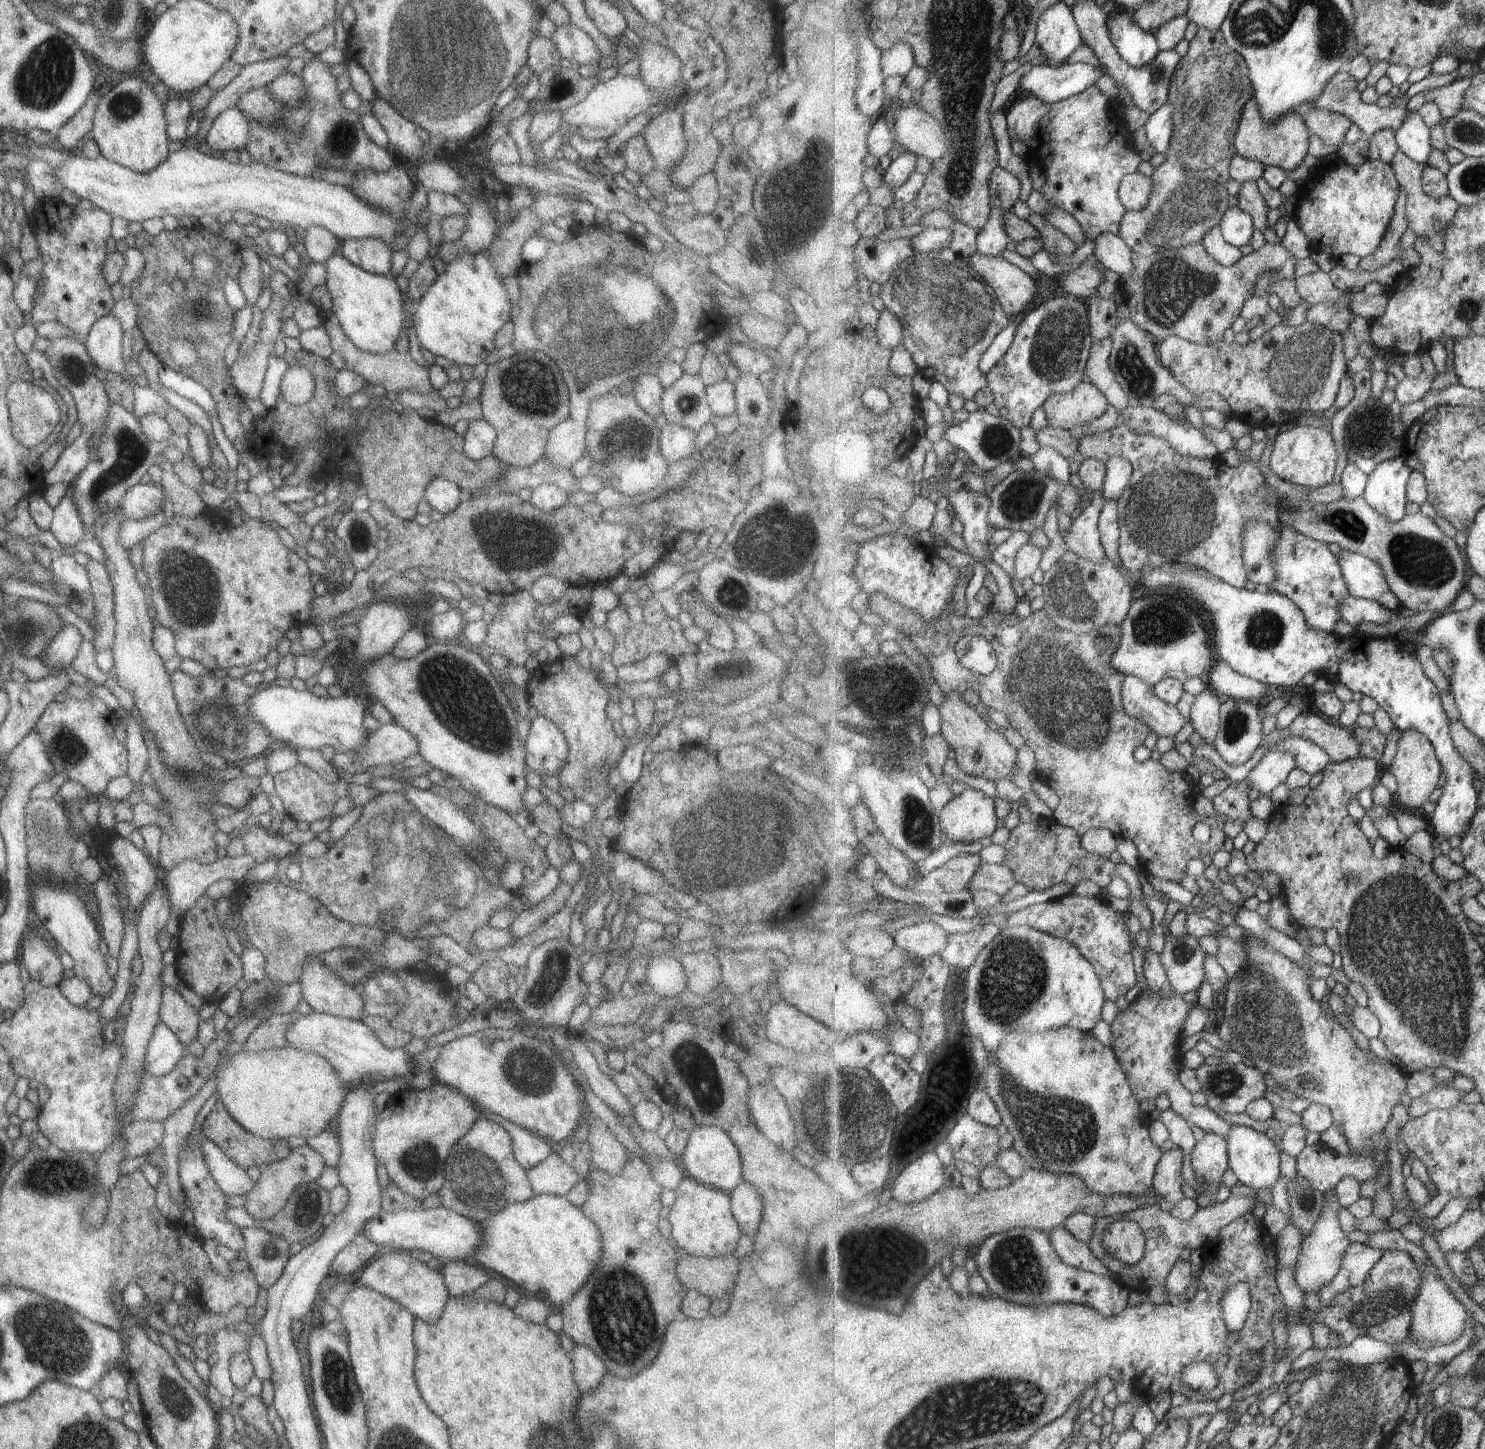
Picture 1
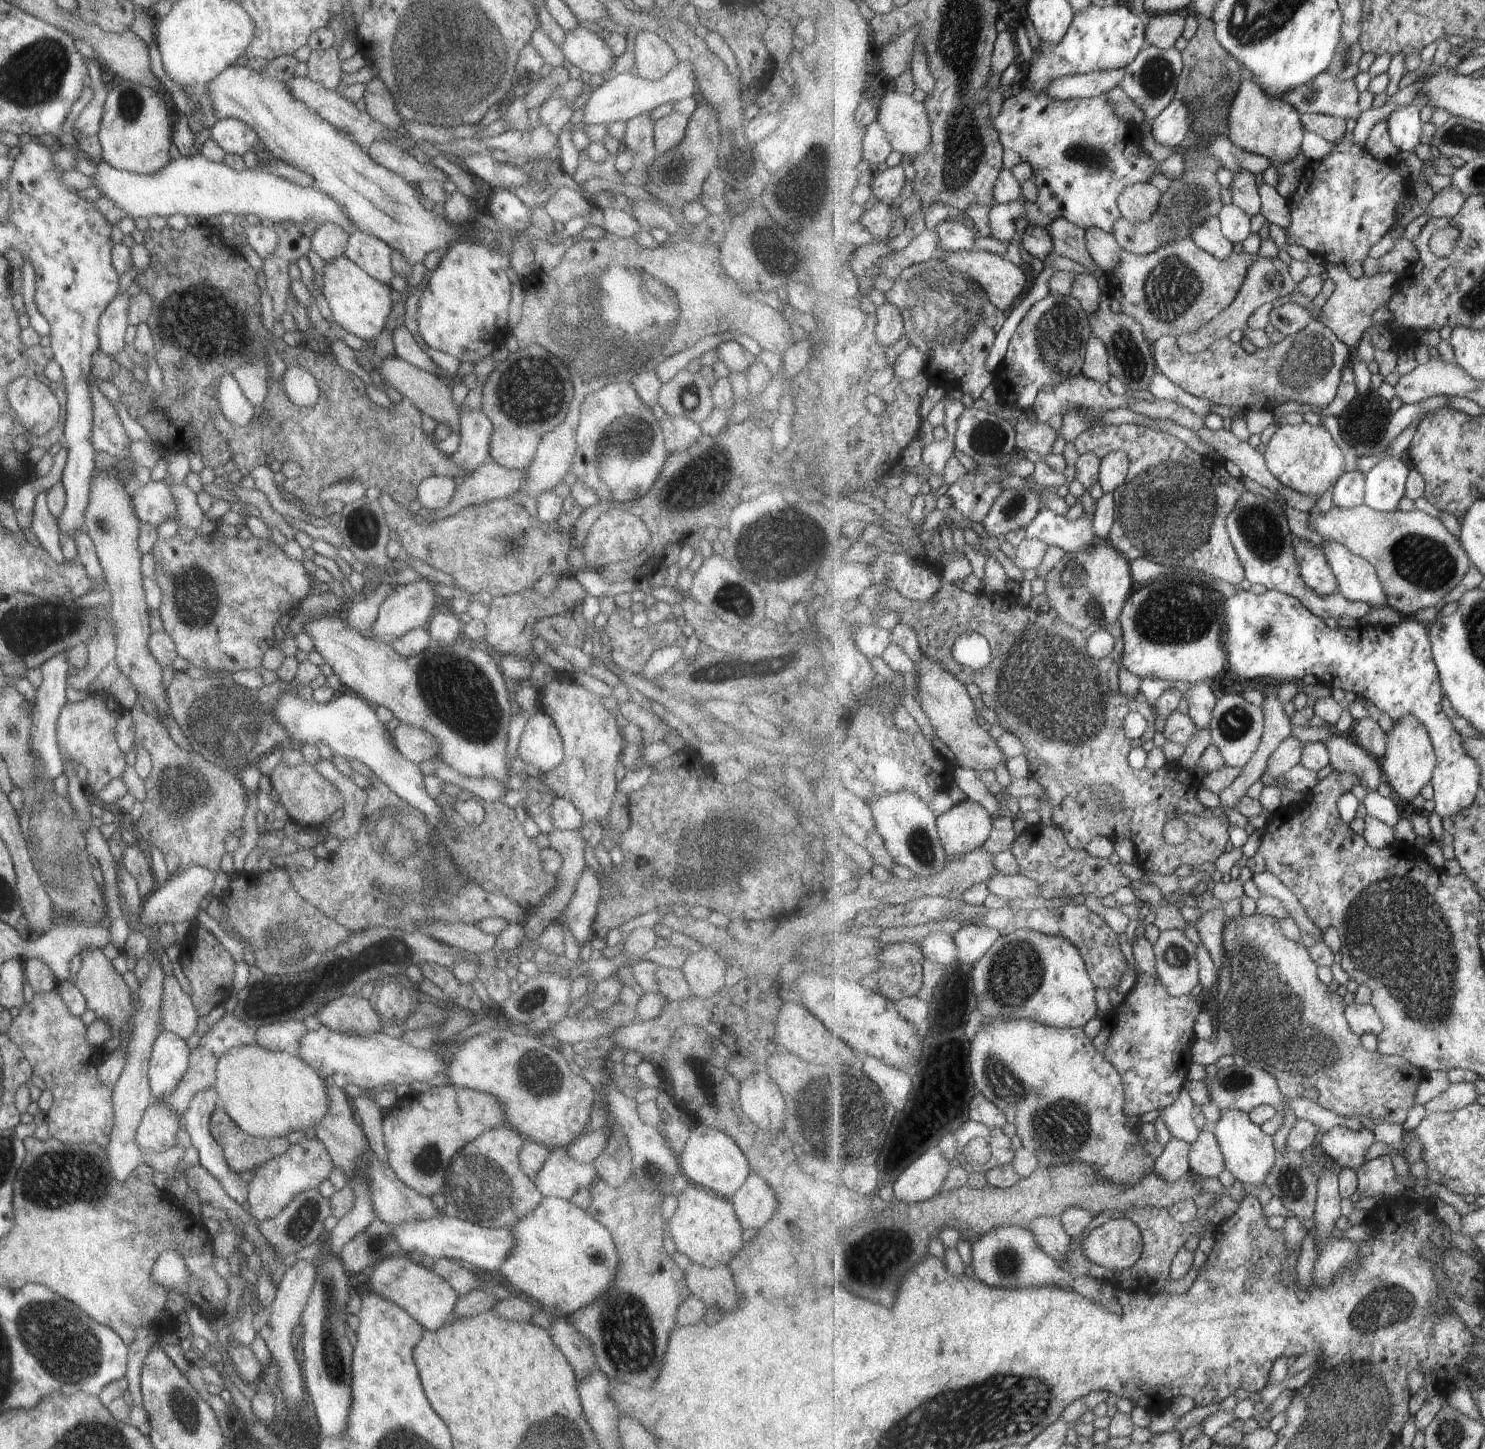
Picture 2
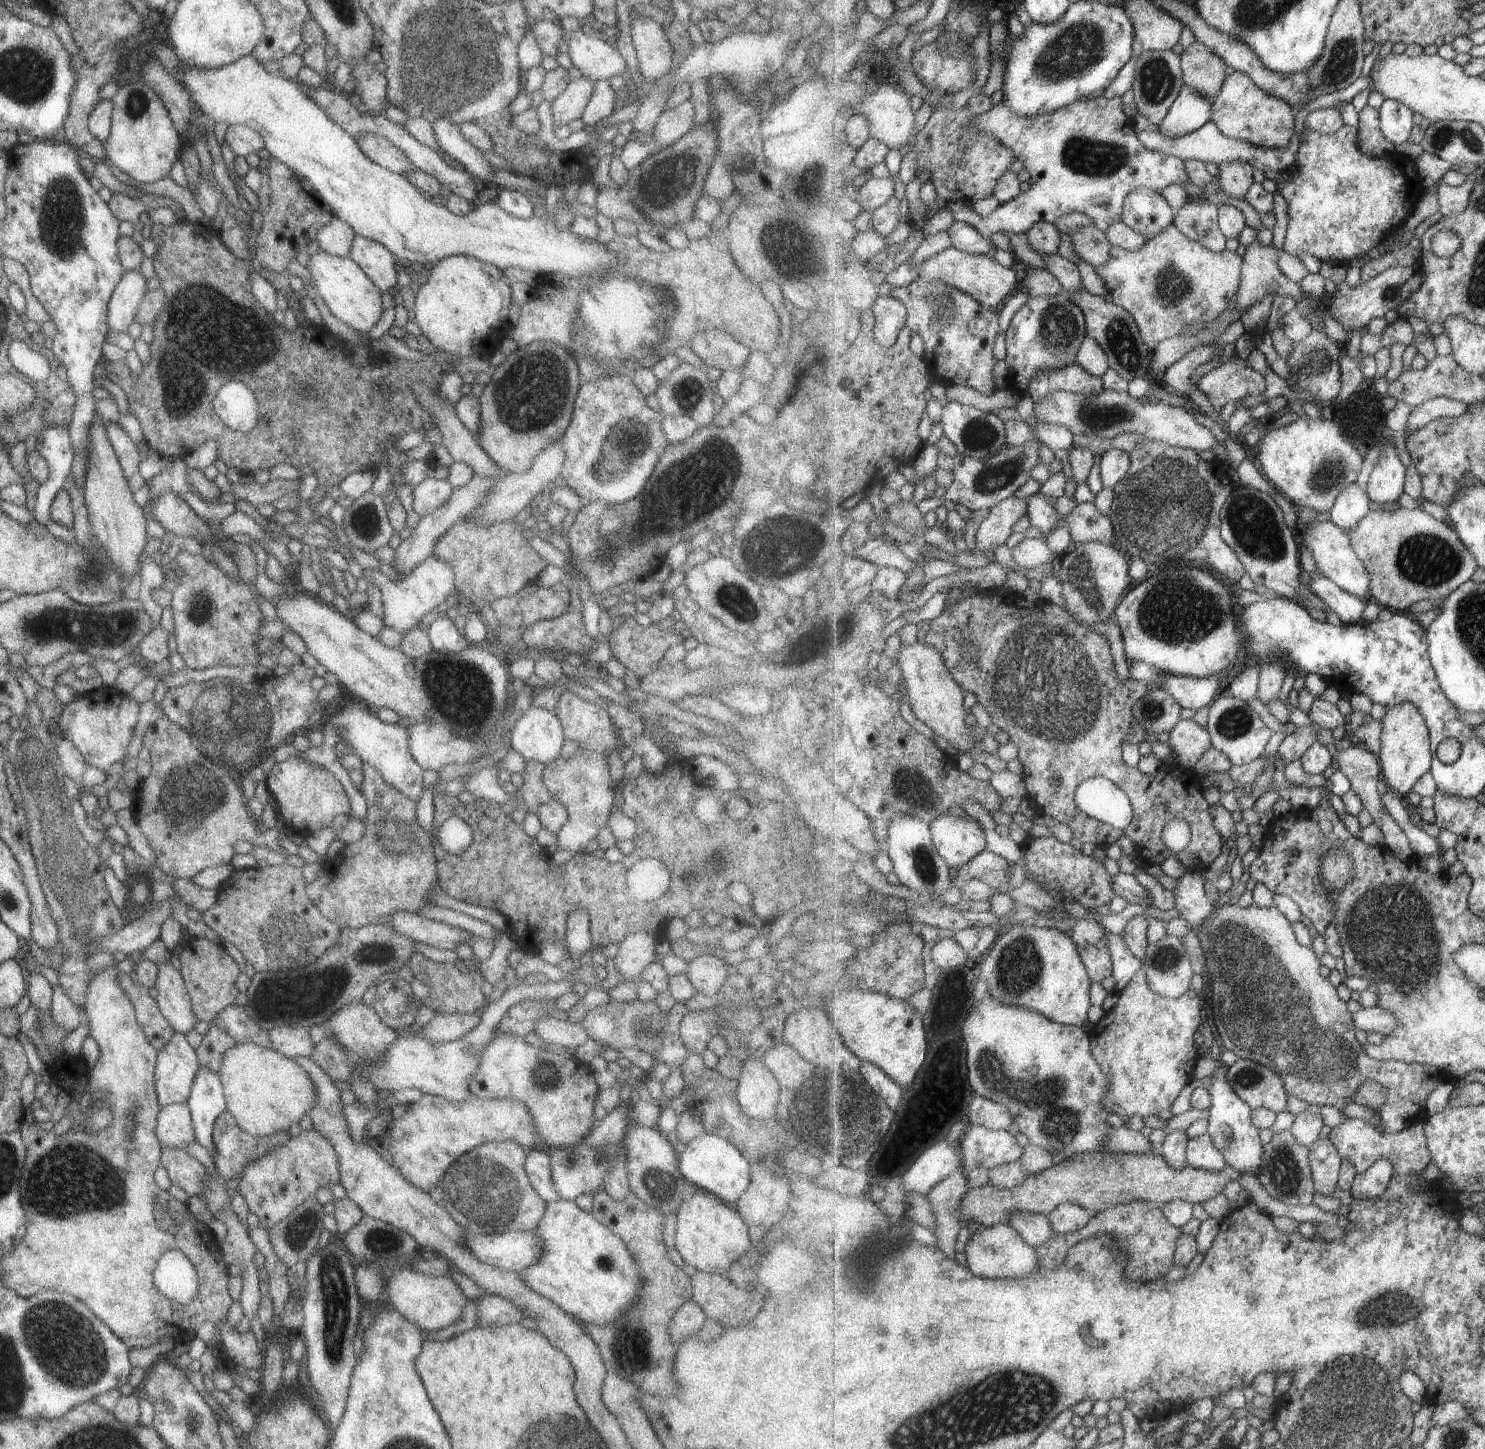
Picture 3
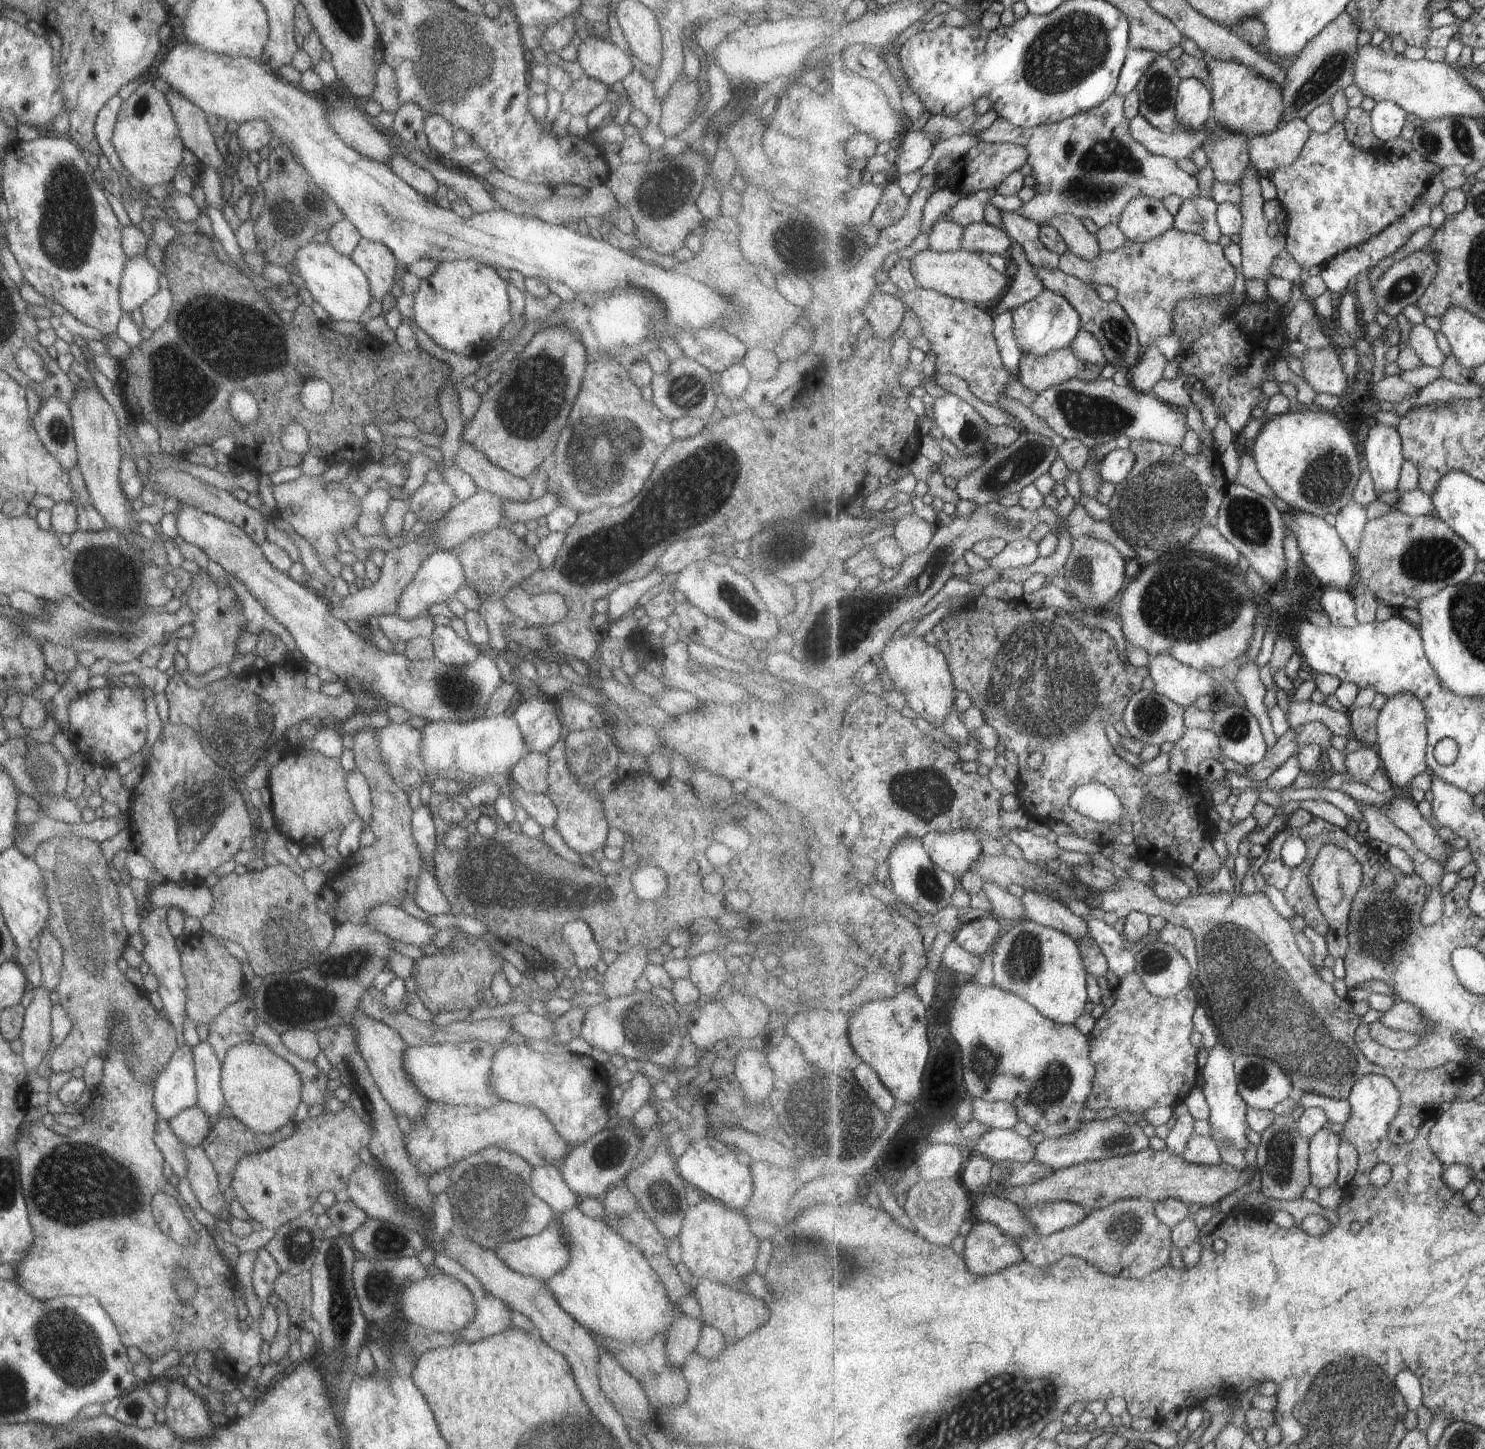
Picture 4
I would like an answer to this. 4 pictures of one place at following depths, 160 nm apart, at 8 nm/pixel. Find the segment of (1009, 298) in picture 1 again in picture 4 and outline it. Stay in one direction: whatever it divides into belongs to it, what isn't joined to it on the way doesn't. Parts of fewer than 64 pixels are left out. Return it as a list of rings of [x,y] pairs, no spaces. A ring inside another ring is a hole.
[[[925,249],[912,259],[912,271],[919,287],[933,289],[965,302],[974,302],[981,307],[991,306],[999,296],[1007,292],[1011,284],[1011,278],[987,263],[982,253],[967,249],[949,252]]]

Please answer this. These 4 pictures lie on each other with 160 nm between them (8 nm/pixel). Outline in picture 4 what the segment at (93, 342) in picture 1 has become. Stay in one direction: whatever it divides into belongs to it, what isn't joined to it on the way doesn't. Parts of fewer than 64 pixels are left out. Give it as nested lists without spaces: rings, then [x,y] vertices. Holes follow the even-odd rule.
[[[145,254],[126,259],[119,283],[119,306],[122,312],[132,312],[151,298],[159,289],[157,278],[163,274],[153,266]]]

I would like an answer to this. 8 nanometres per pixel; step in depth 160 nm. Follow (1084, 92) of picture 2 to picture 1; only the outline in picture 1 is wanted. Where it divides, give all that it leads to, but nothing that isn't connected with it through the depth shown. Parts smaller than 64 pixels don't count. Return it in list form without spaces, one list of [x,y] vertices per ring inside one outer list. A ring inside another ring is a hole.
[[[1088,63],[1037,65],[1021,79],[1019,94],[1036,96],[1046,103],[1058,103],[1085,92],[1106,72],[1102,65]]]

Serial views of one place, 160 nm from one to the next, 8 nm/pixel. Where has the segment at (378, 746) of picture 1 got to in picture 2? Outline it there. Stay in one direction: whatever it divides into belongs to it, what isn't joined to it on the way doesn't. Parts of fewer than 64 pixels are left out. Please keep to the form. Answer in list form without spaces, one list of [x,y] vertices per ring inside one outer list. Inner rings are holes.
[[[399,723],[391,732],[395,750],[416,765],[423,761],[437,759],[438,744],[427,731]]]

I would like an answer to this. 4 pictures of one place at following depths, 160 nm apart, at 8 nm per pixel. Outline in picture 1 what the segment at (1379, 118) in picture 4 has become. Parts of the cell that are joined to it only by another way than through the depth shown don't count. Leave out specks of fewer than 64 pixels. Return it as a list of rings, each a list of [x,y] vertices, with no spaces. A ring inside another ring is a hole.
[[[1418,110],[1409,112],[1403,126],[1396,130],[1398,146],[1409,158],[1426,164],[1434,151],[1431,146],[1431,128]]]

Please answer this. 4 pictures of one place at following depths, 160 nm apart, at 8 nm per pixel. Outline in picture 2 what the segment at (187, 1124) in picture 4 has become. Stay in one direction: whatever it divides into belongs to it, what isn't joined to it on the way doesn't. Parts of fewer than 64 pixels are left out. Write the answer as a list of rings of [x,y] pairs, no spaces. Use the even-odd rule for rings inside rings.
[[[153,1100],[135,1129],[135,1144],[141,1150],[163,1152],[176,1144],[174,1138],[181,1125],[180,1115],[161,1101]]]

